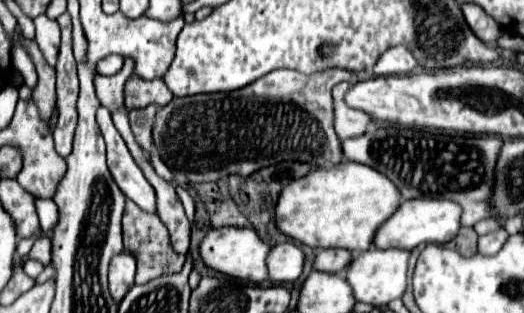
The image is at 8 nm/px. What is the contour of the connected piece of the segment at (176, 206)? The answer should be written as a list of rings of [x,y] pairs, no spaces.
[[[122,109],[118,113],[114,113],[114,125],[120,131],[122,139],[126,141],[136,165],[142,169],[144,177],[148,179],[148,183],[154,187],[156,191],[156,215],[160,217],[160,221],[166,225],[168,233],[170,233],[170,245],[188,245],[188,237],[190,237],[190,221],[184,213],[184,207],[176,195],[176,189],[172,183],[168,183],[166,179],[158,177],[156,171],[152,169],[148,157],[144,155],[142,147],[136,143],[132,131],[130,131],[130,123],[128,123],[128,111]]]

